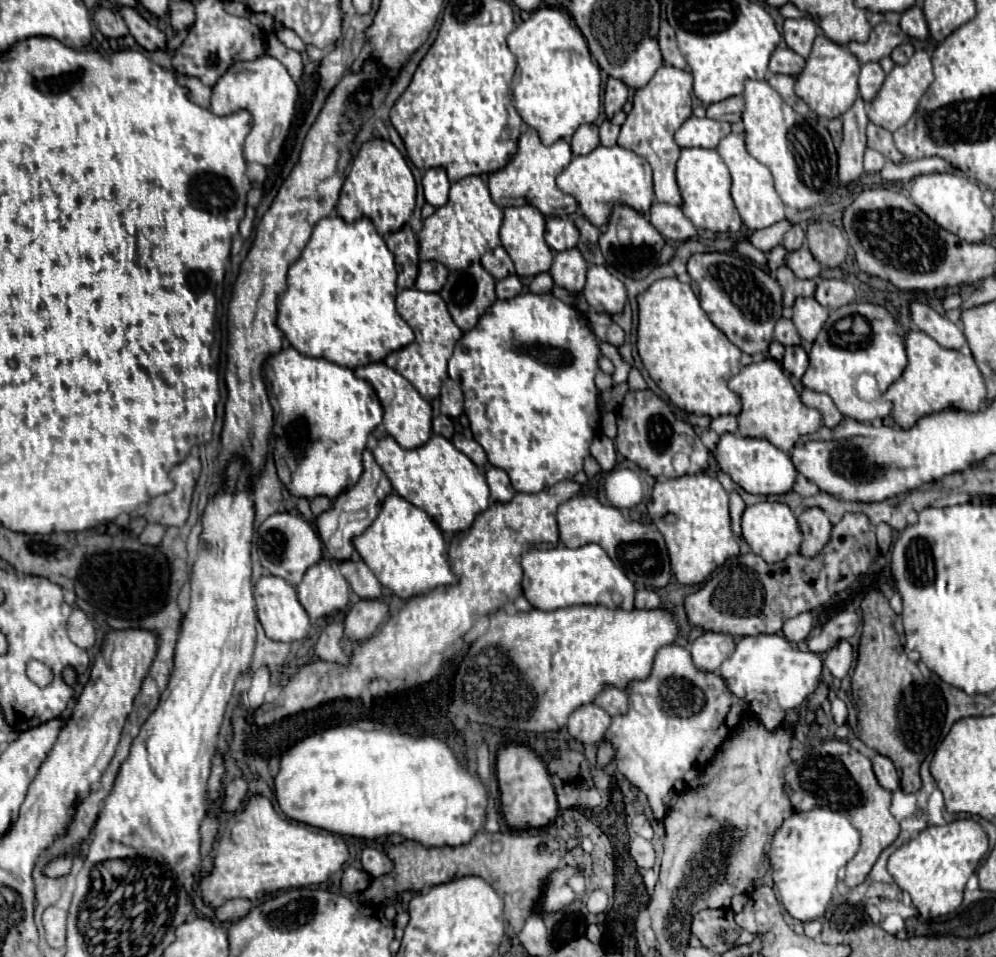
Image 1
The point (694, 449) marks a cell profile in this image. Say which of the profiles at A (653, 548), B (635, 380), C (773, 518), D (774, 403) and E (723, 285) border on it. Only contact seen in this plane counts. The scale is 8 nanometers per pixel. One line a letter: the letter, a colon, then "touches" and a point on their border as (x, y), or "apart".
A: apart
B: touches (637, 389)
C: apart
D: apart
E: apart

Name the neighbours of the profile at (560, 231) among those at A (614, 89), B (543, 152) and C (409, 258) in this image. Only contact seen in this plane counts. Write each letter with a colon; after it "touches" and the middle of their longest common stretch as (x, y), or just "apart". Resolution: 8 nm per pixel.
A: apart
B: touches (557, 216)
C: apart

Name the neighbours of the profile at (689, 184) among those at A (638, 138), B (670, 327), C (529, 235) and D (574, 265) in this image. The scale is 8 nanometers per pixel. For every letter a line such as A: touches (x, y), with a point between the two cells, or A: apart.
A: touches (676, 180)
B: apart
C: apart
D: apart

